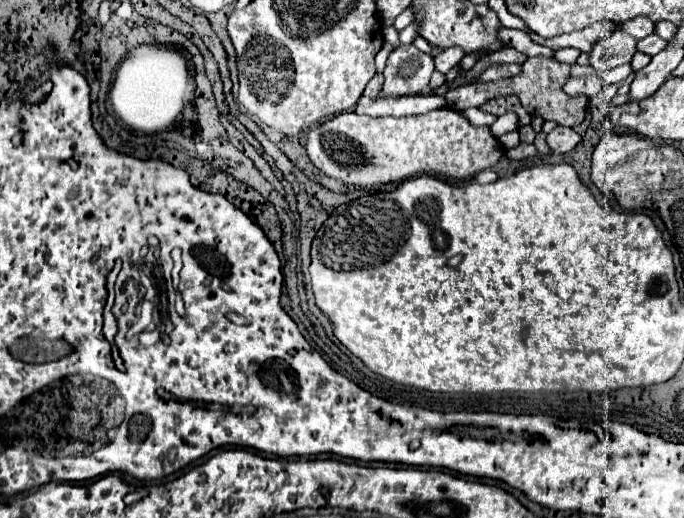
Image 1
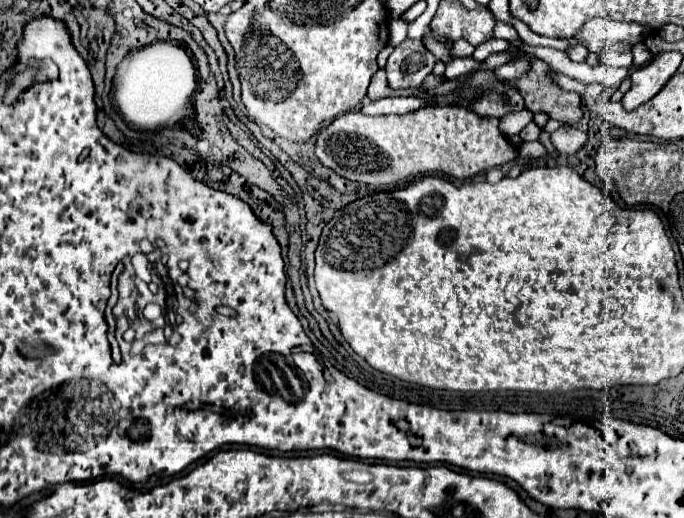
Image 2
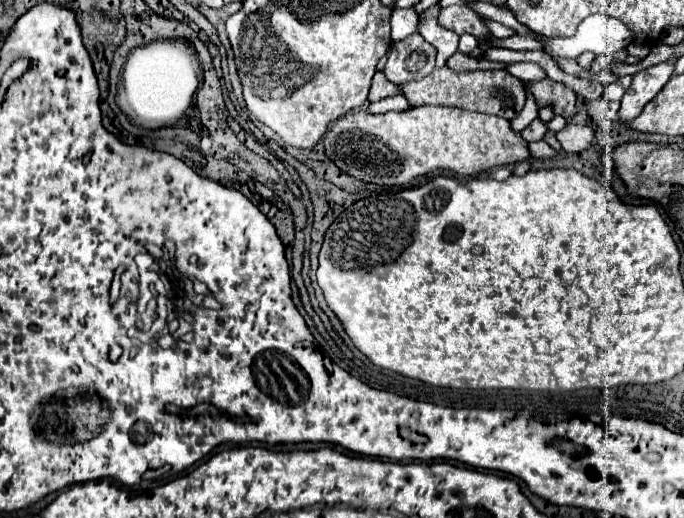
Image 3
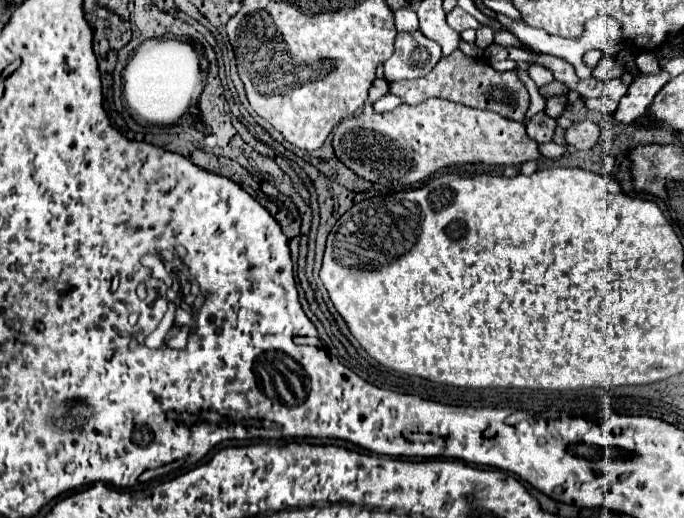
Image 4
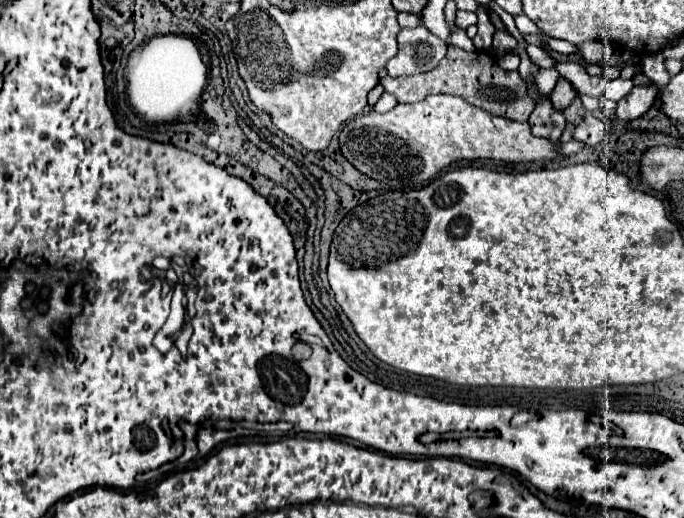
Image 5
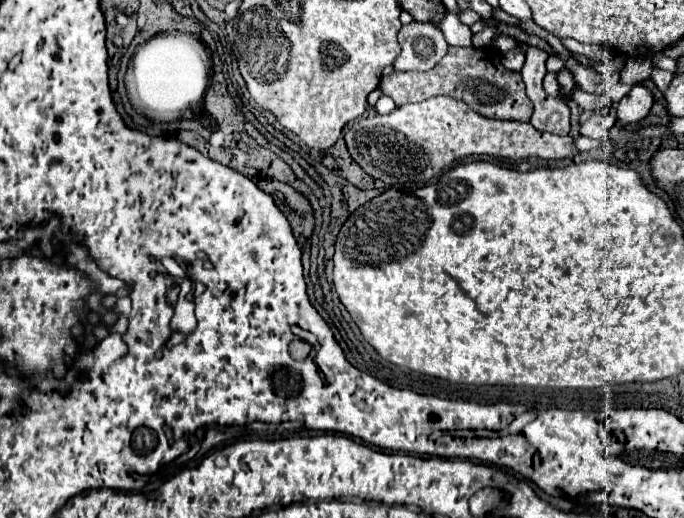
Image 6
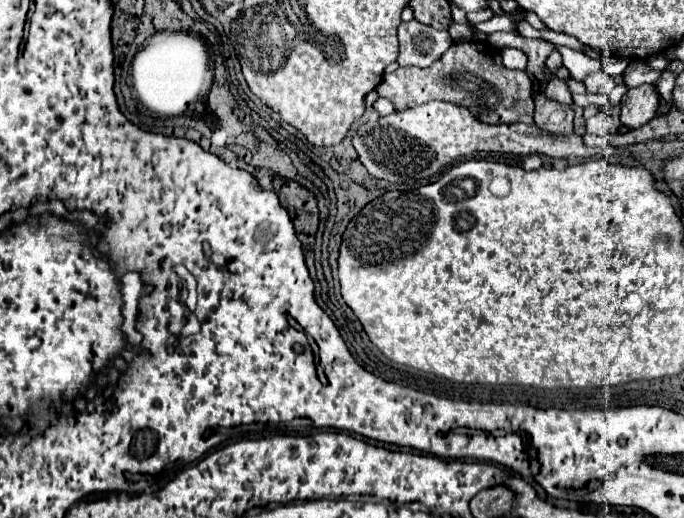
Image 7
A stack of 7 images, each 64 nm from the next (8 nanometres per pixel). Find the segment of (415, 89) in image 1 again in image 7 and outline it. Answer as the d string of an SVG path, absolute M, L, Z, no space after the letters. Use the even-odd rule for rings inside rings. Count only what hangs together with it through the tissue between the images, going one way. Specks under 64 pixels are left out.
M418 20L402 22L398 28L400 40L400 66L418 66L428 68L434 64L452 44L448 32L436 30Z

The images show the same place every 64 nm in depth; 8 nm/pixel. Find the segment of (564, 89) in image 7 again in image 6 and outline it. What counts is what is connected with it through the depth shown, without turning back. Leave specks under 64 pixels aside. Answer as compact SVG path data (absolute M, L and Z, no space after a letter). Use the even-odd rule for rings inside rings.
M546 72L544 76L544 92L548 92L548 96L554 96L554 98L560 98L560 84L556 80L556 72Z

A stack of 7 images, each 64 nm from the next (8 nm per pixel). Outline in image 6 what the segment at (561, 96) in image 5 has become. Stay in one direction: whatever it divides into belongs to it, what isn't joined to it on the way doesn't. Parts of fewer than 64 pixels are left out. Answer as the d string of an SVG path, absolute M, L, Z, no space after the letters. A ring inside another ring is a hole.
M562 68L562 70L558 72L558 82L560 82L562 96L564 96L566 100L570 100L570 96L572 96L572 90L576 88L576 84L574 84L574 80L572 80L572 74L570 74L566 68Z

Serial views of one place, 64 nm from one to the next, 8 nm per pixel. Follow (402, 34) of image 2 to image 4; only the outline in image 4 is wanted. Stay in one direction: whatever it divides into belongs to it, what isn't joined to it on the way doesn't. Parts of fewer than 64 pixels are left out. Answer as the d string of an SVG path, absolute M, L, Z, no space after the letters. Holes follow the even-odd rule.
M400 8L394 12L394 24L398 32L414 32L418 30L418 16L414 8Z

